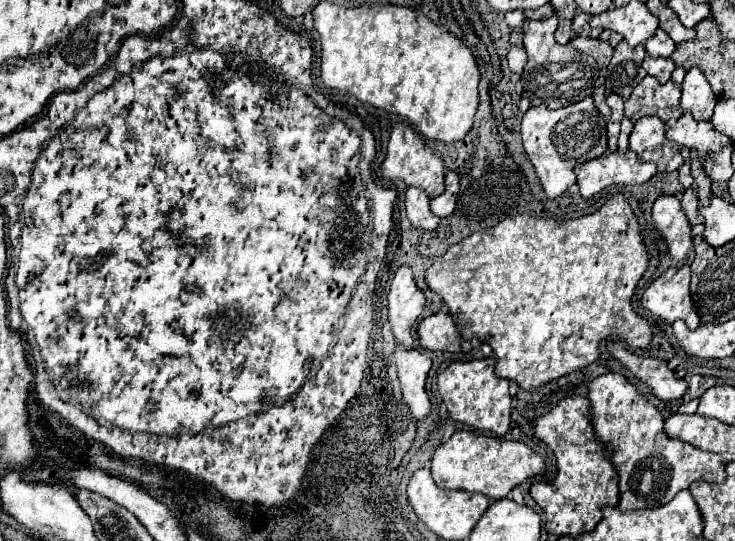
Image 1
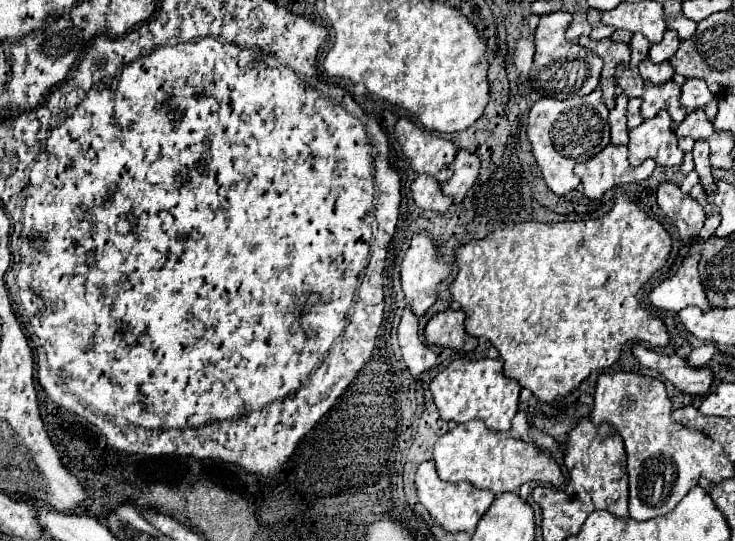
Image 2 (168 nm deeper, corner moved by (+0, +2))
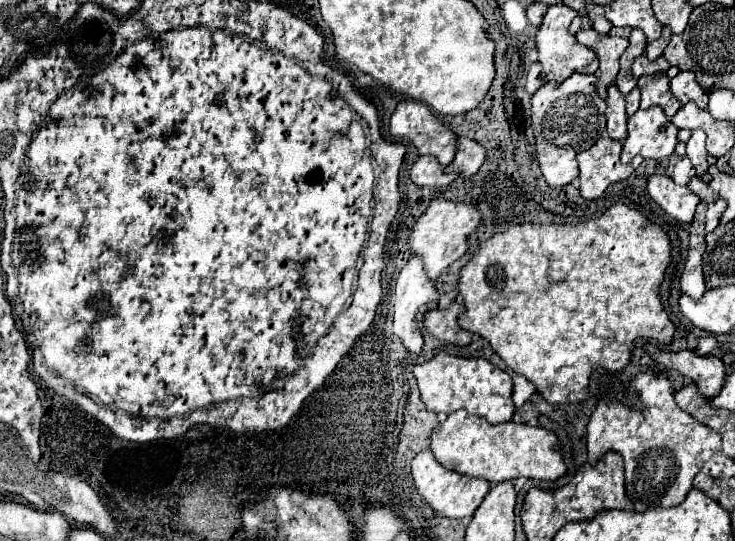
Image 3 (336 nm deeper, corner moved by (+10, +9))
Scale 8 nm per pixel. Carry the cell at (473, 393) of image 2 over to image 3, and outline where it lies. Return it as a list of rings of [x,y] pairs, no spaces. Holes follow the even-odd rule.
[[[440,351],[430,361],[422,365],[414,365],[412,373],[418,381],[420,397],[428,411],[450,415],[458,409],[466,409],[472,415],[476,413],[480,417],[486,417],[490,423],[506,423],[514,415],[512,379],[506,371],[498,369],[494,363],[486,359],[454,357]]]

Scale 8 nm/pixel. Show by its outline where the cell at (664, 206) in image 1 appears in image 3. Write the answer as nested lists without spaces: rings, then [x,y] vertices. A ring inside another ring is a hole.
[[[652,175],[648,179],[650,197],[676,221],[690,223],[700,203],[700,197],[694,195],[688,187],[676,185],[668,175]]]

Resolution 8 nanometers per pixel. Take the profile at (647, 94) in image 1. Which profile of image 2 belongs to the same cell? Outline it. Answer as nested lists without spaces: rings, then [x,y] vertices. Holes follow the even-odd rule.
[[[646,80],[640,114],[642,118],[652,118],[660,110],[666,110],[676,124],[682,122],[682,118],[686,116],[686,108],[680,104],[680,86],[672,80],[668,80],[662,86],[656,86]]]

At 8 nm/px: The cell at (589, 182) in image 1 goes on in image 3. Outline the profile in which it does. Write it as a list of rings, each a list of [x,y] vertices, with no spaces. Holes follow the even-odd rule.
[[[610,137],[598,139],[590,149],[578,153],[580,165],[580,195],[584,199],[598,199],[610,183],[628,179],[642,163],[642,157],[634,157],[628,165],[620,163],[622,143]]]

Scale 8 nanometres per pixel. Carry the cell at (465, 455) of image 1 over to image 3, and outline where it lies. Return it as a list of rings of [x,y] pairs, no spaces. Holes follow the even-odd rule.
[[[464,409],[450,413],[448,419],[434,429],[430,449],[446,469],[470,477],[482,477],[490,483],[518,477],[556,481],[568,471],[564,465],[560,441],[552,431],[514,421],[492,425],[484,417],[470,415]]]

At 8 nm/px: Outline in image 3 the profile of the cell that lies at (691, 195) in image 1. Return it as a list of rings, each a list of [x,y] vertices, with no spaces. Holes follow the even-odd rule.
[[[692,177],[690,183],[688,183],[688,189],[694,191],[700,199],[704,199],[704,201],[708,201],[708,203],[714,201],[714,193],[712,193],[712,189],[710,189],[708,183],[704,183],[700,177]]]

